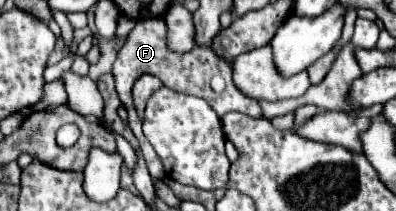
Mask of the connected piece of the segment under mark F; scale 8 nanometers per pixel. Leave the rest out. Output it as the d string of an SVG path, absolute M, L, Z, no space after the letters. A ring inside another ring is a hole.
M140 18L134 26L134 30L128 34L124 46L120 48L118 52L118 60L114 62L114 70L112 70L114 78L116 78L116 90L118 90L118 96L122 100L122 104L126 106L128 110L128 126L130 130L134 132L134 136L138 138L140 142L140 150L142 150L142 156L146 160L146 166L148 166L148 172L152 174L152 178L164 178L164 166L160 162L160 158L154 154L154 148L150 146L150 142L146 142L146 136L142 134L142 126L140 126L140 118L136 116L136 110L134 110L134 104L132 104L132 84L138 80L138 76L142 74L152 74L156 78L160 78L166 86L170 86L172 90L176 92L182 92L182 94L192 94L192 96L198 96L198 98L204 98L212 110L222 118L224 114L228 112L242 112L242 114L248 114L252 118L262 118L262 110L258 106L256 100L248 98L246 94L242 94L234 82L232 82L232 68L228 62L220 60L220 56L216 56L210 48L206 46L196 46L192 52L188 54L172 54L168 48L166 48L166 24L164 20L160 18ZM220 78L220 86L214 86L214 80Z

